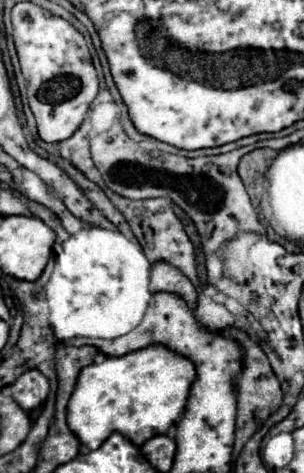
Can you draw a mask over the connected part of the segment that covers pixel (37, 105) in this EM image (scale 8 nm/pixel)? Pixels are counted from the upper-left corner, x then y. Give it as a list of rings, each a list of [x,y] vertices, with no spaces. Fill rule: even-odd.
[[[22,1],[12,9],[14,45],[22,75],[28,83],[30,109],[36,117],[38,135],[46,143],[60,143],[80,127],[84,115],[98,95],[98,75],[92,65],[86,39],[62,17],[50,15],[42,7]]]

